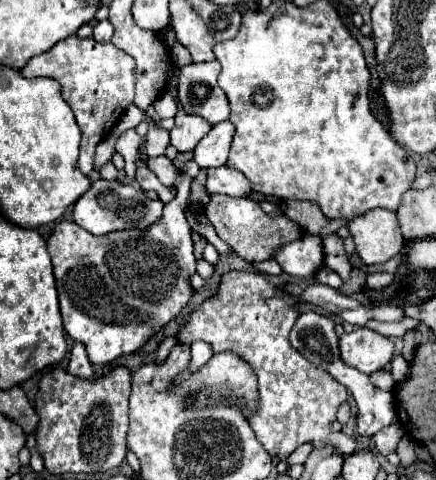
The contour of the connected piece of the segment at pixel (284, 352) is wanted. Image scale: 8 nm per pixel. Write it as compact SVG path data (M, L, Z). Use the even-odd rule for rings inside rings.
M228 271L220 277L220 285L216 295L206 299L202 305L198 305L182 329L176 333L178 343L192 345L194 341L206 341L212 347L212 353L232 351L246 359L246 363L254 369L258 377L258 409L248 415L250 427L254 429L256 439L264 445L264 449L270 455L278 455L286 459L292 451L296 451L304 443L312 443L312 447L336 447L340 453L354 453L356 451L356 439L332 431L332 423L336 421L338 407L348 399L346 387L342 387L336 379L330 379L326 371L312 365L306 357L302 357L292 345L290 345L290 329L294 327L296 319L300 317L298 299L288 295L284 289L270 283L264 275L252 273L252 271Z

